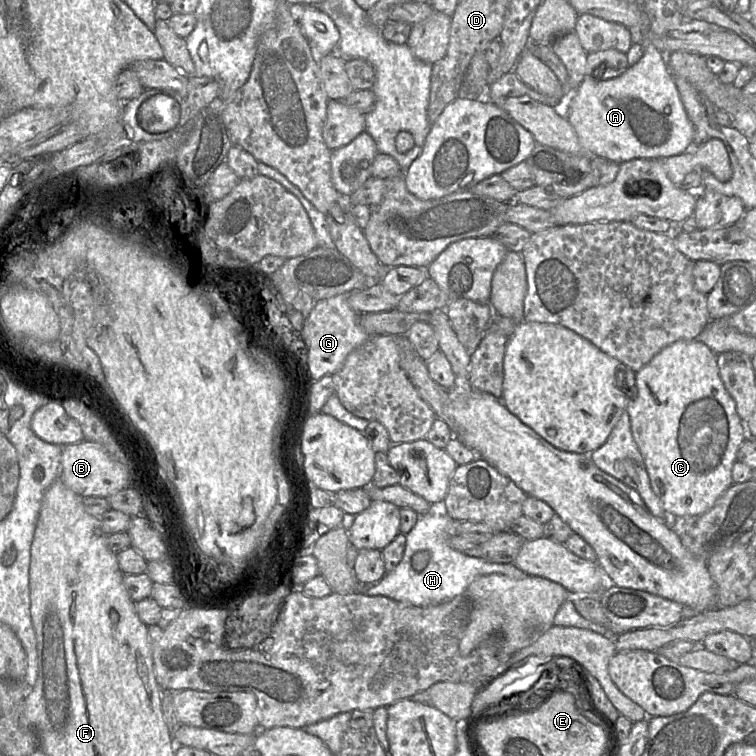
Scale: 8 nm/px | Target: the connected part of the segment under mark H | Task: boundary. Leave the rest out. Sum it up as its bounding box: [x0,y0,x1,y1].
[359,501,527,606]

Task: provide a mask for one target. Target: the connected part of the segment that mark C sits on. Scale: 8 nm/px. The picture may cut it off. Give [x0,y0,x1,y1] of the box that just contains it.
[627,340,749,516]

